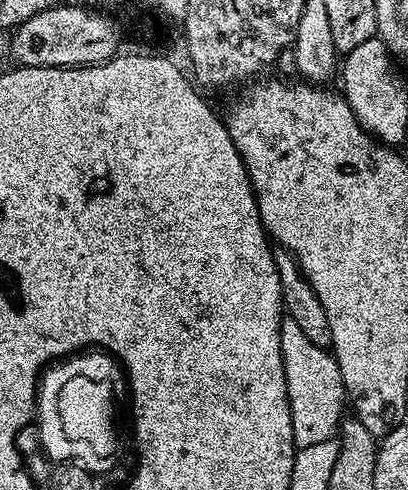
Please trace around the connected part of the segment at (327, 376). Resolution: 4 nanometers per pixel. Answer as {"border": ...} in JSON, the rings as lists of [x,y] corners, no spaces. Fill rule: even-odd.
{"border":[[[283,317],[282,331],[280,332],[280,348],[284,360],[284,376],[288,388],[288,404],[292,412],[292,436],[297,449],[311,447],[312,444],[323,443],[333,439],[339,433],[340,423],[343,421],[342,409],[347,409],[348,399],[344,380],[342,379],[343,367],[336,364],[333,353],[329,349],[319,348],[304,336],[304,331],[296,325],[296,320]]]}

